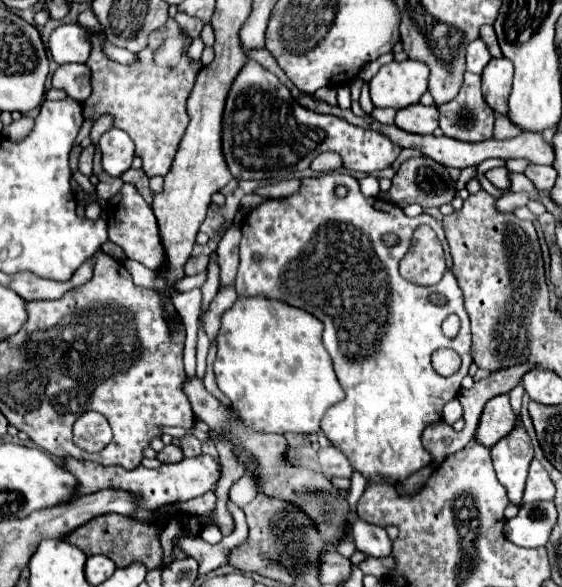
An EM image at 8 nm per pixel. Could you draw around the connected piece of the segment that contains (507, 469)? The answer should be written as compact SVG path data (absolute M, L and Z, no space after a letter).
M523 384L515 386L509 392L509 398L511 398L511 408L517 416L517 428L513 428L503 440L499 440L495 446L491 446L491 458L493 458L493 466L495 466L499 482L507 488L509 500L513 504L521 504L529 464L535 458L529 434L525 432L523 422L521 422Z

